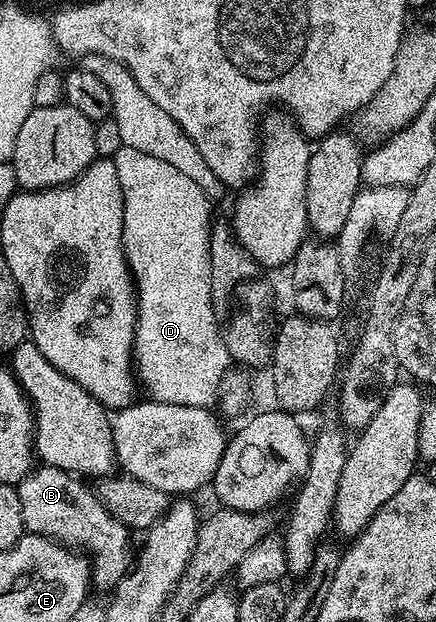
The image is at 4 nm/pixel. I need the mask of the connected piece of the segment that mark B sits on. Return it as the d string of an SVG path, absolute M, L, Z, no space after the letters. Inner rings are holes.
M41 464L33 468L32 472L22 478L20 484L16 486L18 499L22 502L22 523L27 532L40 533L76 551L86 551L87 556L94 559L95 588L108 591L115 587L123 577L128 576L129 568L133 564L134 549L128 546L130 530L121 521L114 519L114 515L110 515L110 511L106 511L104 504L96 498L95 492L89 486L87 489L83 484L87 485L79 476L62 471L53 465Z

